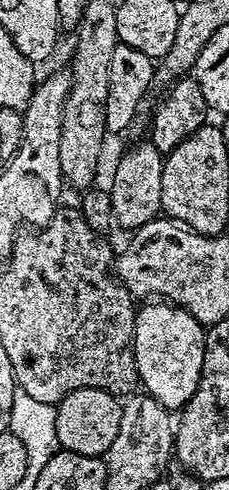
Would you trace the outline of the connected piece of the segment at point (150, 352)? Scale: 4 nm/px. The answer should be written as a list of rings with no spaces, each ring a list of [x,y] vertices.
[[[144,303],[137,308],[132,350],[143,392],[169,411],[179,411],[192,398],[202,375],[205,326],[171,303]]]

